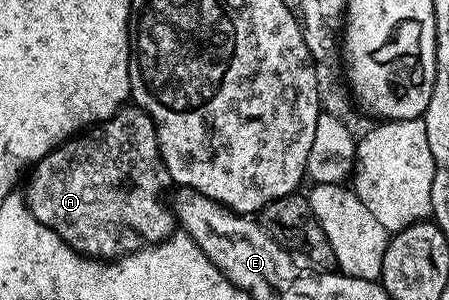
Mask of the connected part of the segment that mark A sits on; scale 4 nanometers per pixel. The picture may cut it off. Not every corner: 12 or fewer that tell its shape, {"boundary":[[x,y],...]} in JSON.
{"boundary":[[124,105],[34,164],[27,207],[100,261],[171,238],[155,122]]}

